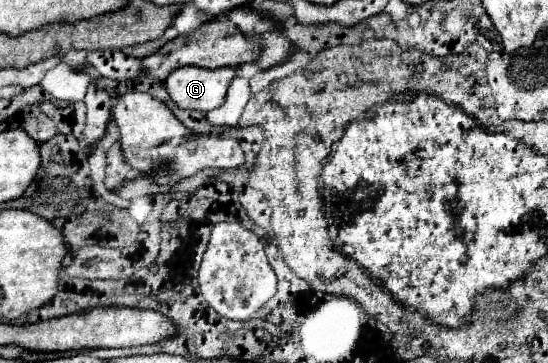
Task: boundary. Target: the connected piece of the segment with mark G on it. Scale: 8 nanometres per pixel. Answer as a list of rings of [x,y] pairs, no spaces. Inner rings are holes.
[[[185,66],[173,70],[163,86],[179,108],[209,112],[225,102],[225,94],[233,78],[235,68],[231,66],[215,70]]]

